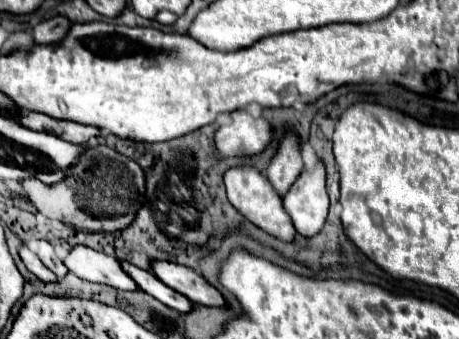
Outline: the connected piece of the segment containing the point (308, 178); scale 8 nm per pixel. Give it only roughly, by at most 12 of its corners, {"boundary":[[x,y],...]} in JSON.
{"boundary":[[323,163],[301,173],[283,207],[299,235],[323,229],[329,211]]}

